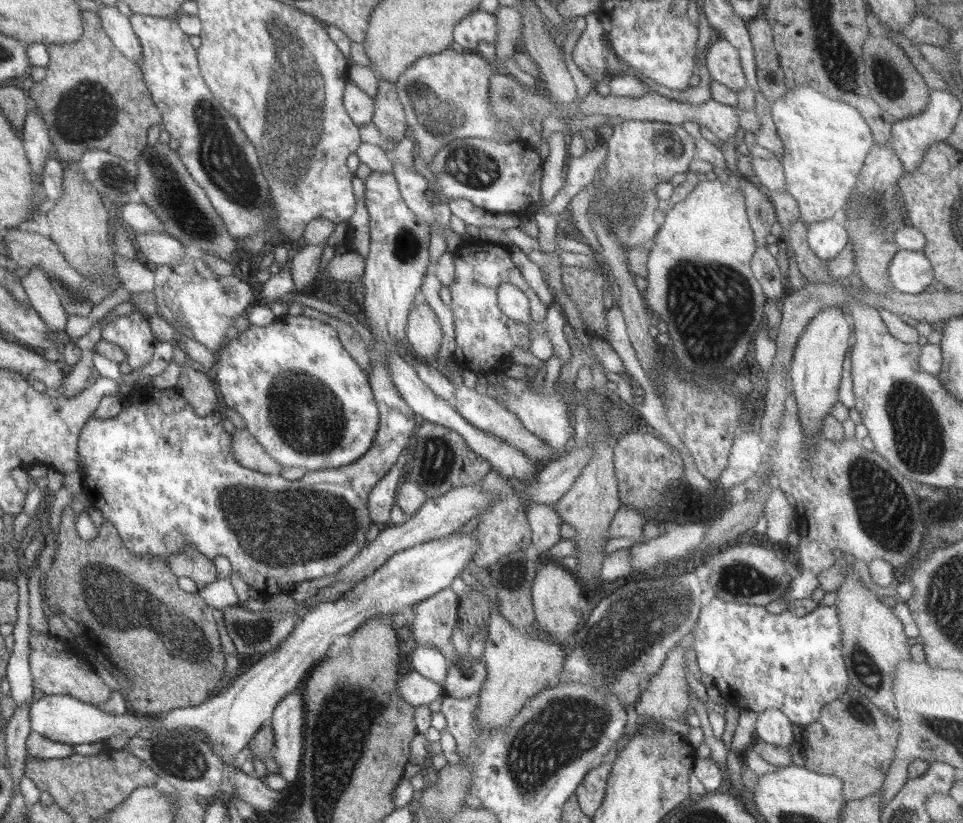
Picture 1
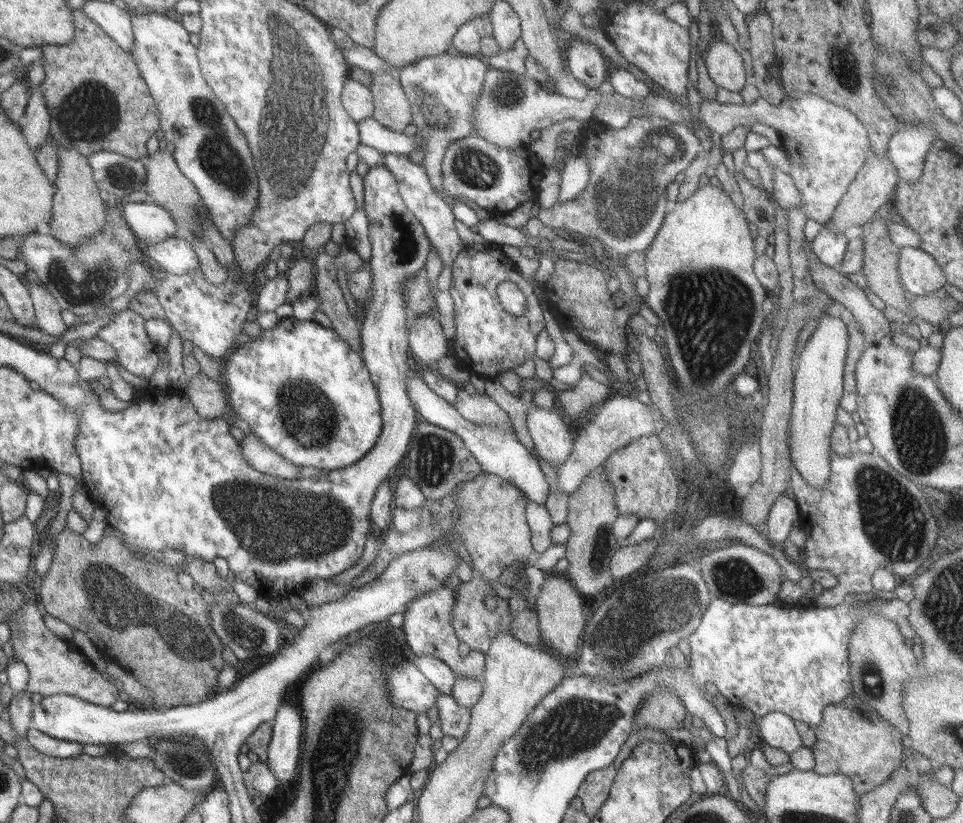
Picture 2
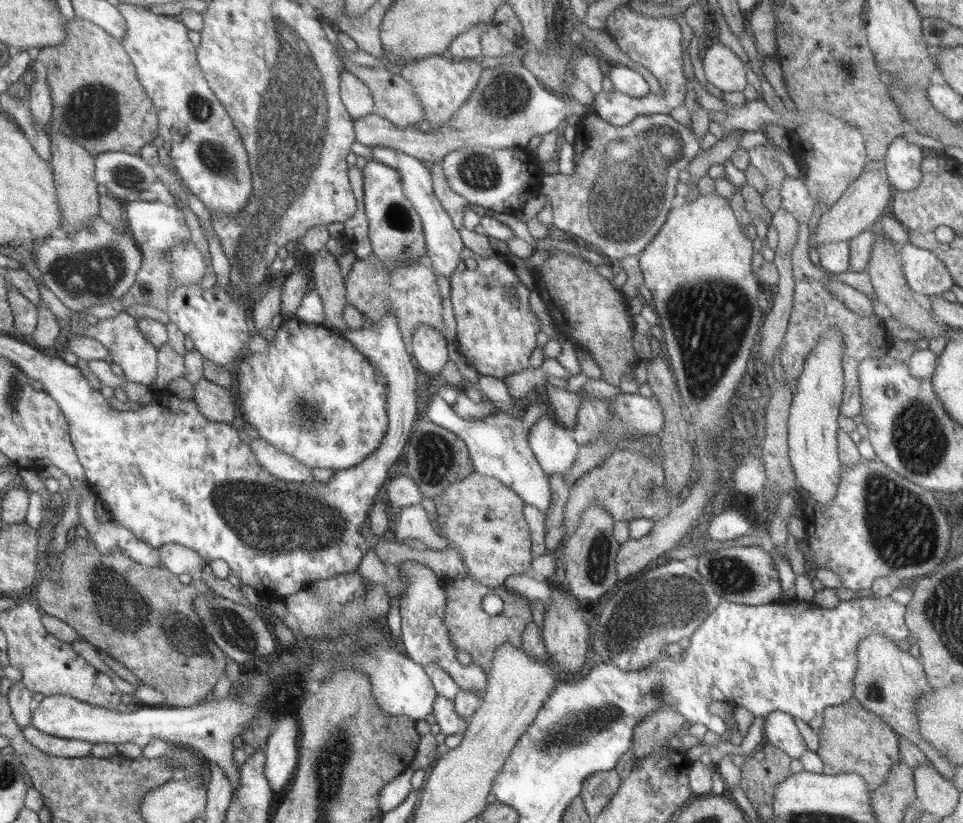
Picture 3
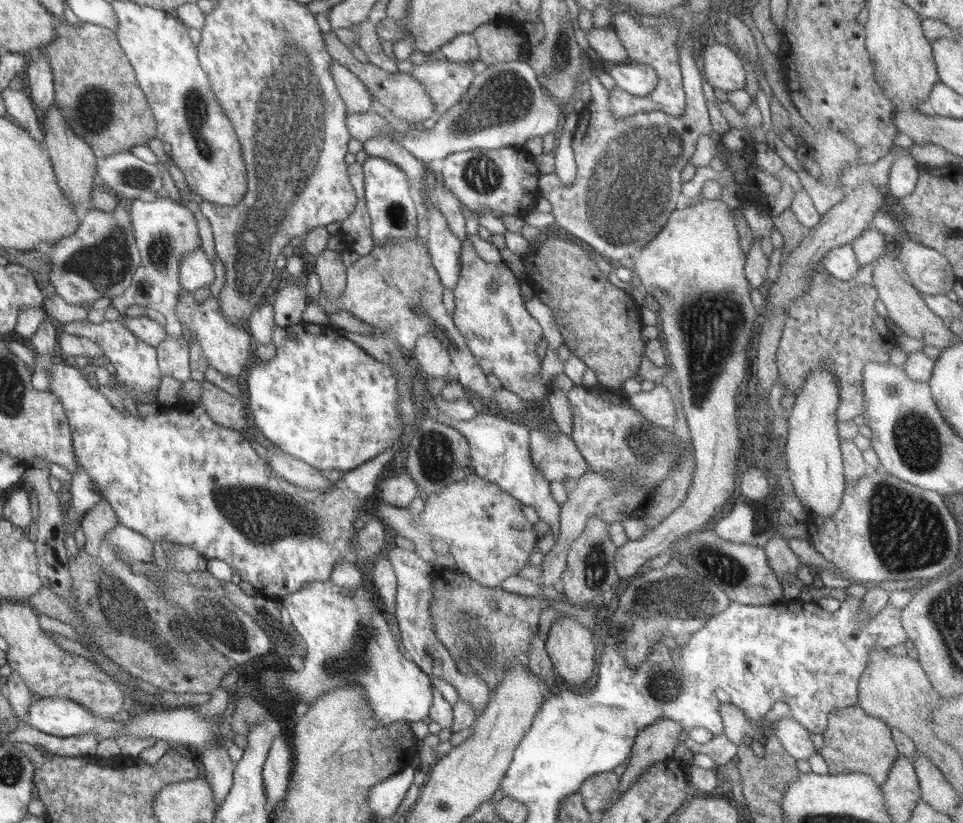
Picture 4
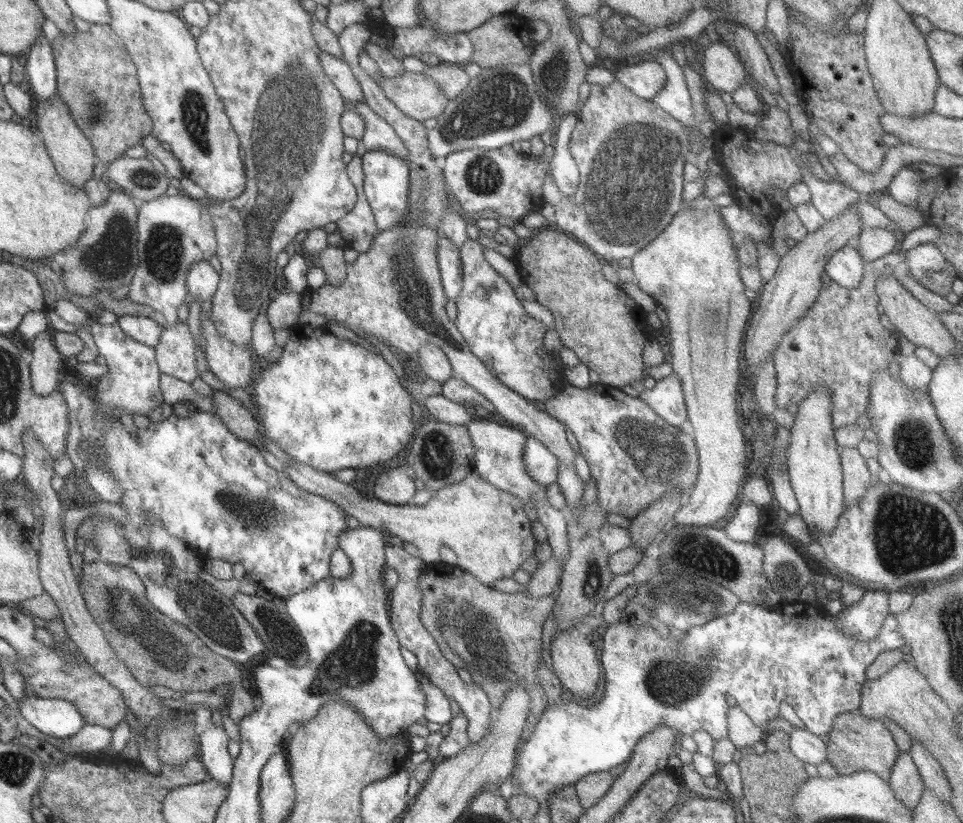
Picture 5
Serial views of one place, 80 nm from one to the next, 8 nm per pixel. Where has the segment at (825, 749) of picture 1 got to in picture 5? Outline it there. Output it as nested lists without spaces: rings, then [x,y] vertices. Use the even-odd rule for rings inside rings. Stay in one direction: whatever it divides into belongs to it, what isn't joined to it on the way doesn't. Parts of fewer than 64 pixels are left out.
[[[852,710],[834,719],[826,745],[827,760],[840,775],[870,771],[888,780],[898,758],[900,748],[880,719],[866,718],[860,710]]]

